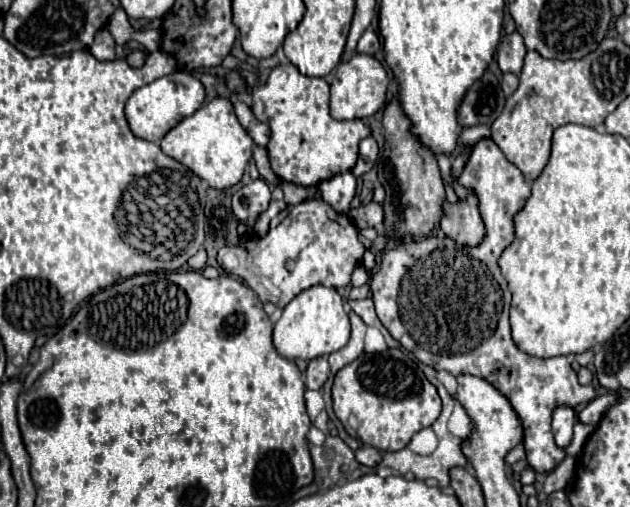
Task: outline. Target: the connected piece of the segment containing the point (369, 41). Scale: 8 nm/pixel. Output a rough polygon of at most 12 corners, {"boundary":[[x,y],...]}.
{"boundary":[[373,27],[361,35],[357,53],[375,55],[381,49]]}

